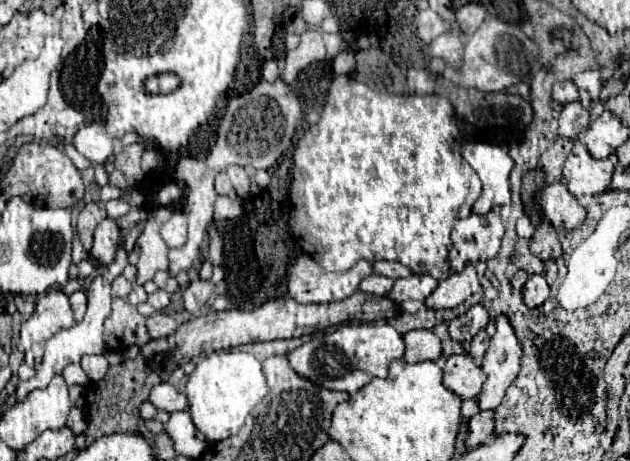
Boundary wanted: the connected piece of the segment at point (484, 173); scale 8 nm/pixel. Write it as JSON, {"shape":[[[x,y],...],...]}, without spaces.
{"shape":[[[469,142],[463,146],[461,154],[483,182],[483,194],[475,202],[473,212],[487,214],[493,206],[511,204],[509,174],[515,162],[509,156],[508,147],[485,142]]]}

